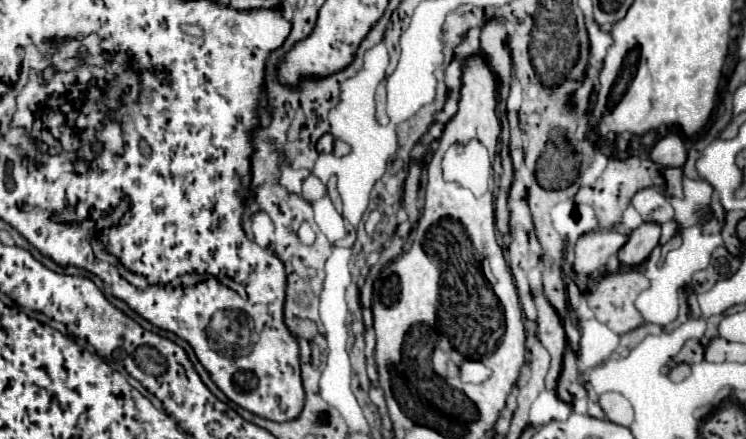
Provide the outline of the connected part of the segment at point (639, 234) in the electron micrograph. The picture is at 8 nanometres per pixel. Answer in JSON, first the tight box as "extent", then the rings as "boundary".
{"extent":[619,222,661,266],"boundary":[[[643,222],[629,234],[627,244],[619,250],[619,260],[627,266],[637,266],[645,262],[651,250],[659,244],[659,238],[661,238],[661,226],[655,222]]]}

